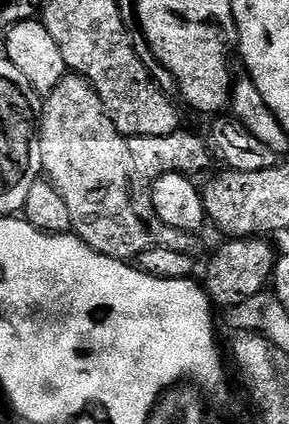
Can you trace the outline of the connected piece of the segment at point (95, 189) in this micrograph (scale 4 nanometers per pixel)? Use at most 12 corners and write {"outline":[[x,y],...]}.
{"outline":[[66,75],[39,113],[39,165],[72,232],[126,263],[192,254],[194,234],[137,210],[131,147]]}

